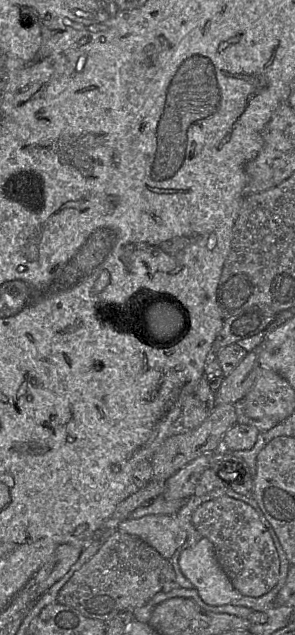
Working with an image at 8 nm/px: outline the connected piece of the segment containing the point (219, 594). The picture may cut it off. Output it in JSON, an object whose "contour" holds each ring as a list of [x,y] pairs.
{"contour":[[[205,537],[181,553],[179,567],[208,605],[229,605],[244,597],[233,587],[217,562],[213,543]]]}

